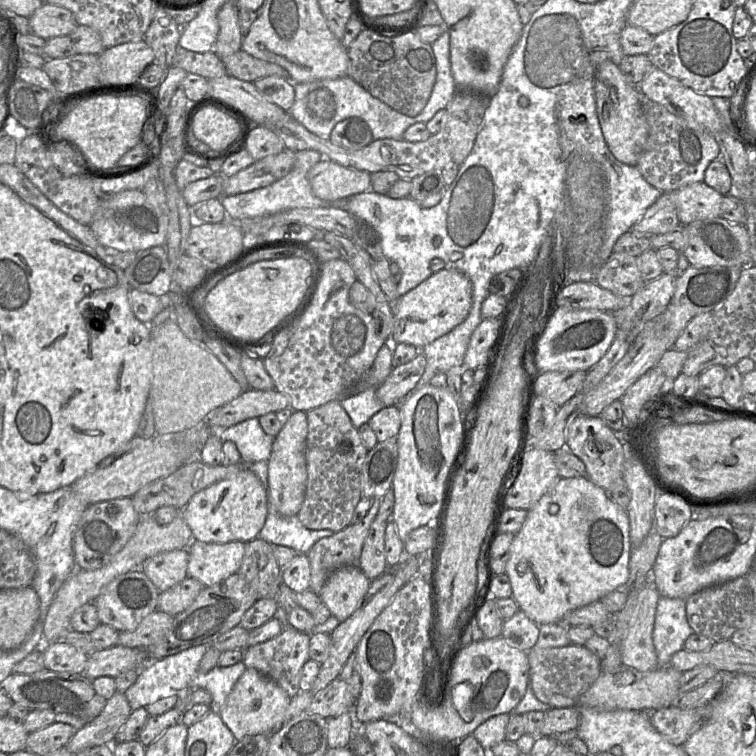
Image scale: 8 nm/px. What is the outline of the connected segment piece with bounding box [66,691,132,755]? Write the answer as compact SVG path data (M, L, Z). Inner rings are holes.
M115 692L107 700L101 714L92 722L77 730L66 745L67 750L75 755L85 749L100 745L111 745L117 733L126 723L132 712L125 693Z

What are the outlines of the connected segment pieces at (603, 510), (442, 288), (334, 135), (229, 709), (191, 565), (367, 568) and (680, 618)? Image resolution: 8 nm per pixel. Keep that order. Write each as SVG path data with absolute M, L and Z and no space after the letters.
M559 477L554 485L527 511L521 529L514 535L505 567L512 598L538 625L561 622L570 611L600 600L608 592L623 586L629 577L631 553L629 518L607 491L587 477Z
M442 269L391 304L394 316L392 344L407 343L423 348L447 334L467 317L472 305L472 283L457 269Z
M357 117L347 118L333 128L329 140L348 150L360 150L373 141L368 124Z
M246 668L218 714L233 733L236 741L248 735L273 733L284 723L291 698L274 681L254 668Z
M192 540L186 548L189 555L187 577L199 580L204 587L212 587L237 574L245 545L241 541L216 544Z
M374 520L364 541L359 567L369 580L383 575L387 569L385 552L385 529L387 522Z
M660 596L656 608L655 623L652 634L659 668L666 667L670 664L672 655L684 648L685 640L693 632L694 631L689 625L687 619L686 599Z

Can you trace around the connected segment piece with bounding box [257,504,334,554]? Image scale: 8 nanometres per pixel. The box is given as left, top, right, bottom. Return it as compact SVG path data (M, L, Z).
M269 504L265 524L257 538L307 554L316 542L333 534L332 530L327 529L310 530L297 516L282 516Z

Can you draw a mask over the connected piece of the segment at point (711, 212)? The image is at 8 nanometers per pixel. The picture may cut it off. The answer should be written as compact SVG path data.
M702 182L674 190L674 203L681 225L720 217L723 195Z

